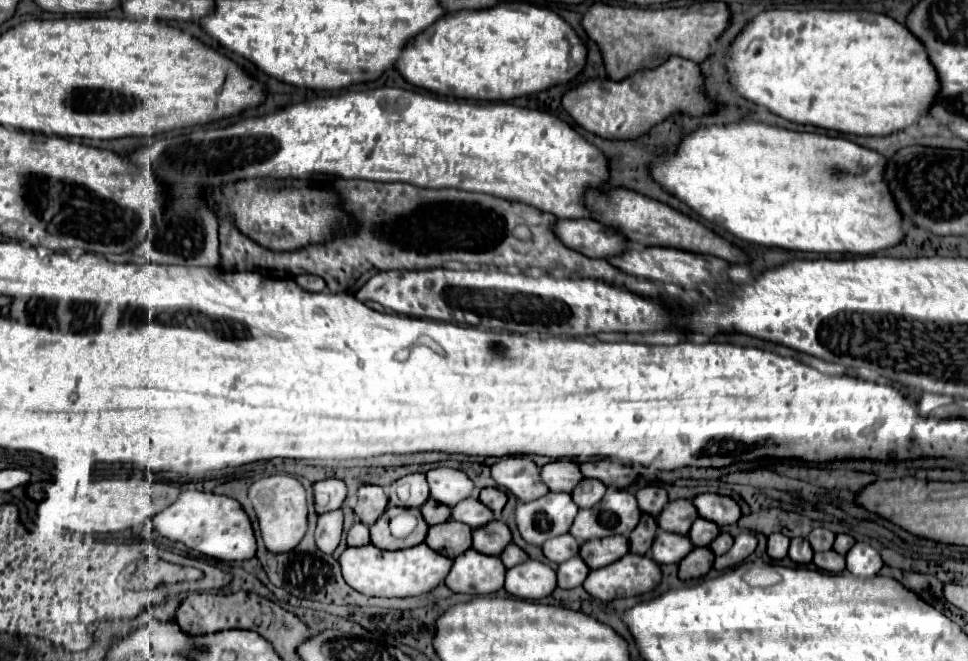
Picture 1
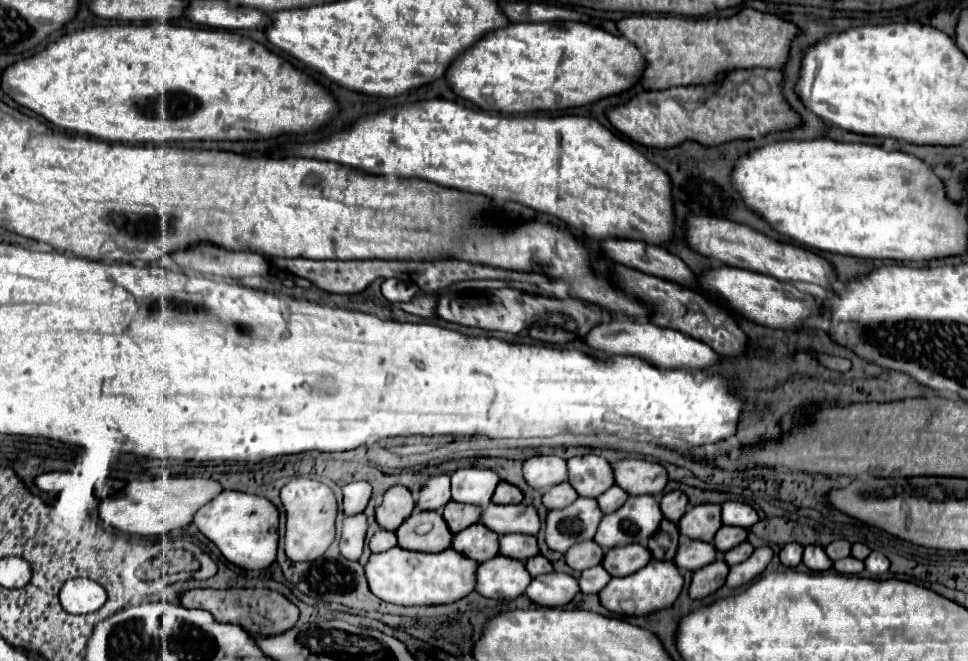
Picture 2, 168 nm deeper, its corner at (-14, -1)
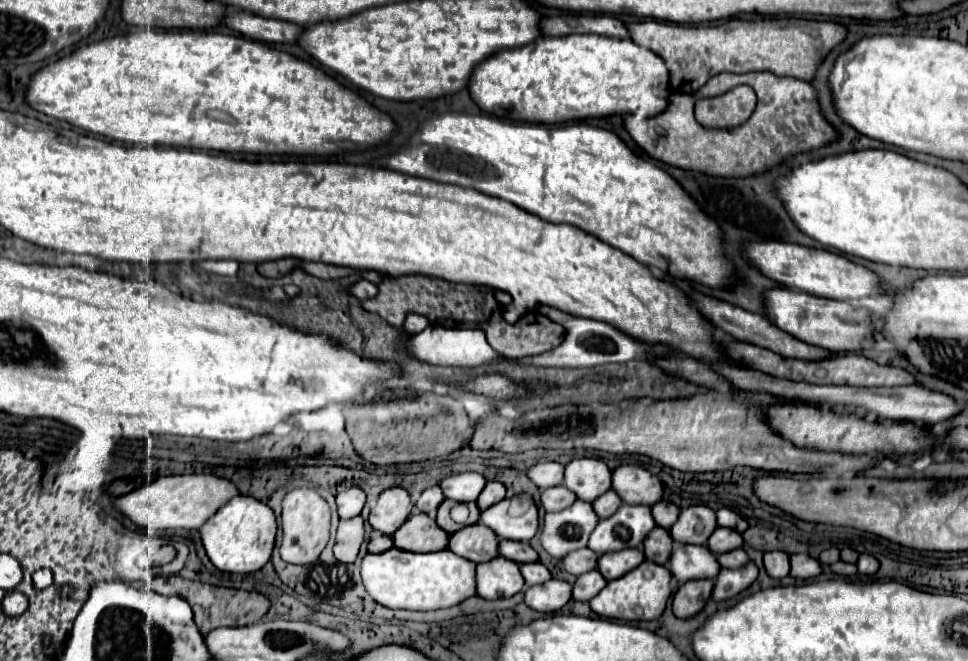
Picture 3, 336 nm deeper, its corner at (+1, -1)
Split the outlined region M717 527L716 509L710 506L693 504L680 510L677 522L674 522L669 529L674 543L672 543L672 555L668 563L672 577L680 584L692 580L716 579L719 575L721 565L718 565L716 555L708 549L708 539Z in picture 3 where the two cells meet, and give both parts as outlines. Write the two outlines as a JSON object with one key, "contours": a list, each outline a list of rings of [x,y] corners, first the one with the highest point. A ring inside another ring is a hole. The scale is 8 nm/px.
{"contours":[[[[693,504],[680,510],[669,534],[678,544],[708,546],[708,539],[718,527],[716,509],[704,504]]],[[[672,543],[668,568],[680,584],[686,581],[716,579],[721,571],[716,555],[708,546]]]]}

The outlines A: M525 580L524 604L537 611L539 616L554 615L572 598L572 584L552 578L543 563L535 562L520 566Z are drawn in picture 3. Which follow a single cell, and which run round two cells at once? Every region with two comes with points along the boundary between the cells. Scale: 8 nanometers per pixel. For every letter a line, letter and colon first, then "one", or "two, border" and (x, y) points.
A: two, border (552, 578), (543, 583), (533, 584), (525, 588)

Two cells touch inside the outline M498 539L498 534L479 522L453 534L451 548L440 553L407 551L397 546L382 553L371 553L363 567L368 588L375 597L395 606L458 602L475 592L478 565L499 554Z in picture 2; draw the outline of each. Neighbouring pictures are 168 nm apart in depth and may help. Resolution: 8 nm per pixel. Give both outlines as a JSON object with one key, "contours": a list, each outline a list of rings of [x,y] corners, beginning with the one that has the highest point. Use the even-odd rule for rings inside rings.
{"contours":[[[[479,522],[453,534],[451,548],[480,564],[499,554],[498,539],[498,534]]],[[[396,546],[382,553],[371,553],[363,569],[368,588],[378,599],[395,606],[427,606],[458,602],[475,592],[478,565],[452,548],[427,553]]]]}

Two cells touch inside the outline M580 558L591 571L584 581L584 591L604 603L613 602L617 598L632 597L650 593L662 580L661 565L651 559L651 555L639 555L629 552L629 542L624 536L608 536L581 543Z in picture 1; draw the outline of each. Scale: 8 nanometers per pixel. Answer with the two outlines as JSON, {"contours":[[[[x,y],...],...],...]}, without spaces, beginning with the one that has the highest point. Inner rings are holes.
{"contours":[[[[608,536],[581,543],[580,558],[588,568],[598,570],[622,559],[629,551],[629,542],[624,536]]],[[[628,553],[613,564],[598,570],[591,570],[584,581],[584,591],[604,603],[613,602],[617,598],[631,599],[632,597],[650,593],[662,580],[661,565],[651,559],[651,555]]]]}

